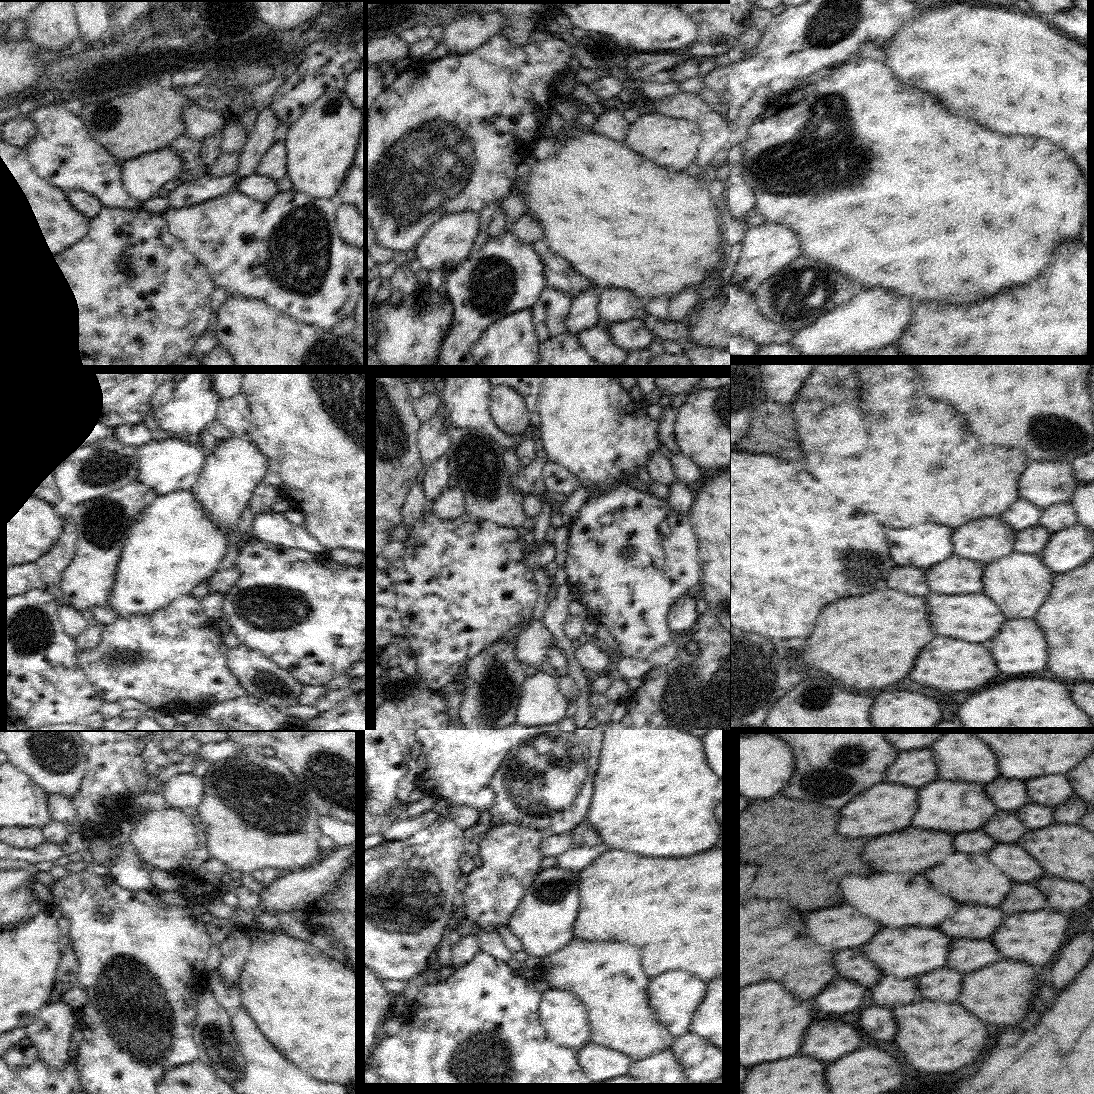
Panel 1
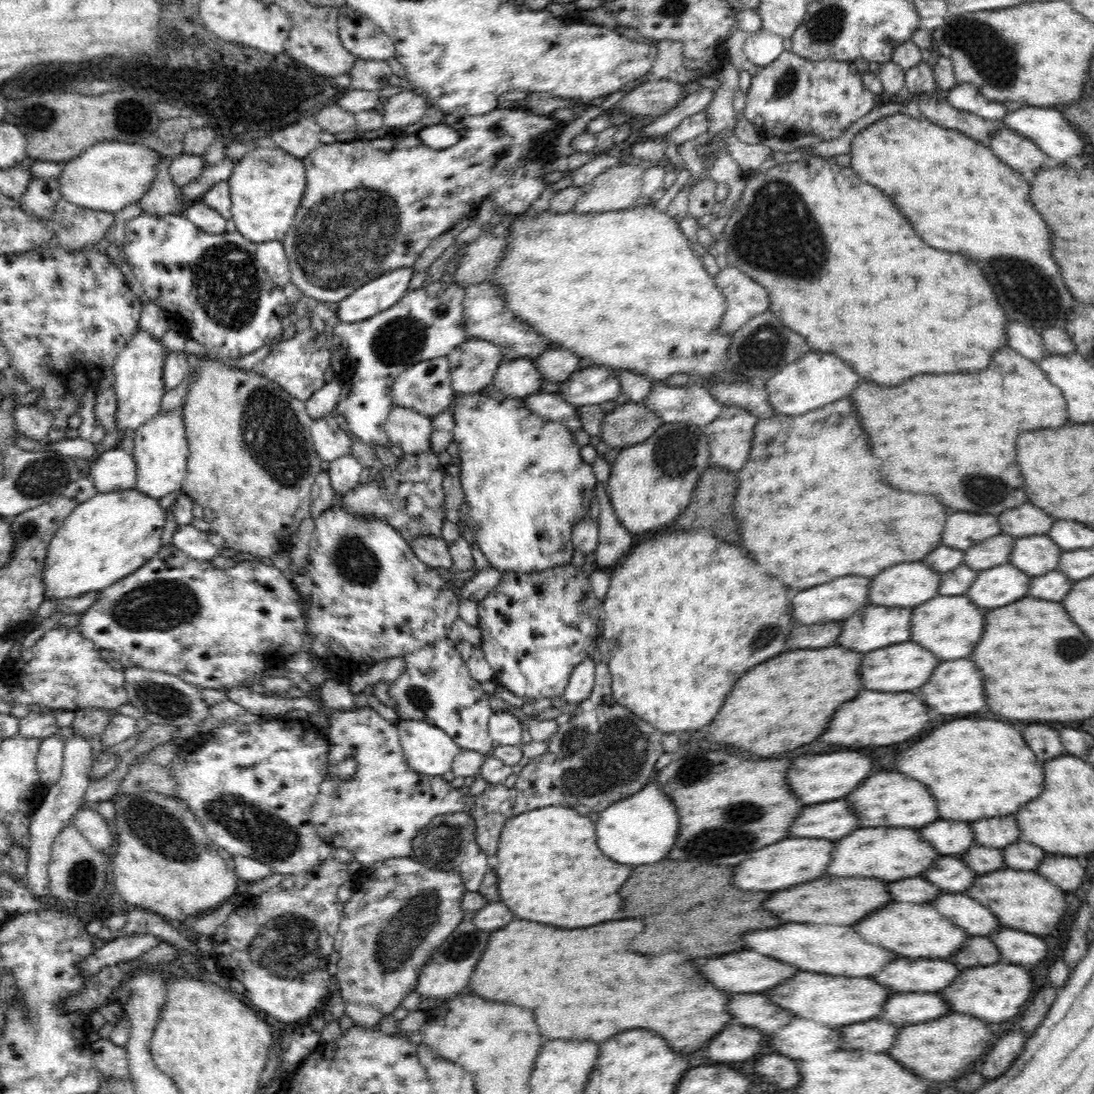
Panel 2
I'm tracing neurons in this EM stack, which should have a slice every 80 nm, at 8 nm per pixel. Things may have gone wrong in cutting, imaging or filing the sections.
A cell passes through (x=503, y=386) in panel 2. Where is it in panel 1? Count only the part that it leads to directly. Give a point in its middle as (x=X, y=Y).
(x=583, y=314)

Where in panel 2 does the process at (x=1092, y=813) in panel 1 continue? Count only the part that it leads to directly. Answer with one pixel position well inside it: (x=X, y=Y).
(x=1065, y=873)

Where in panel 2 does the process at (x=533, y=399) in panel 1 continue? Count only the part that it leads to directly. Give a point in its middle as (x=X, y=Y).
(x=425, y=387)

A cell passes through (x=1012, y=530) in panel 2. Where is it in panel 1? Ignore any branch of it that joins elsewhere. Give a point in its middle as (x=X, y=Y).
(x=1092, y=467)

